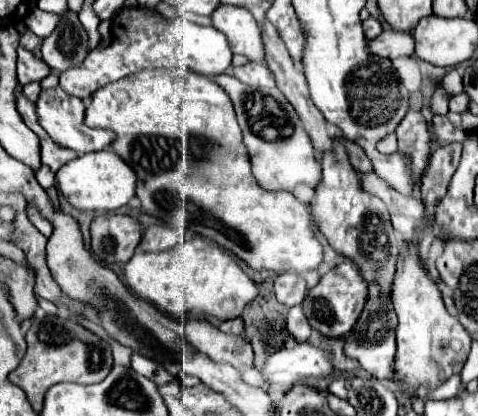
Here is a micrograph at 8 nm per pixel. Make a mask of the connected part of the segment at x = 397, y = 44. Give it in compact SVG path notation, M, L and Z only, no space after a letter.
M384 30L378 38L368 42L368 52L380 58L388 58L388 60L410 56L414 54L414 38L408 32Z

